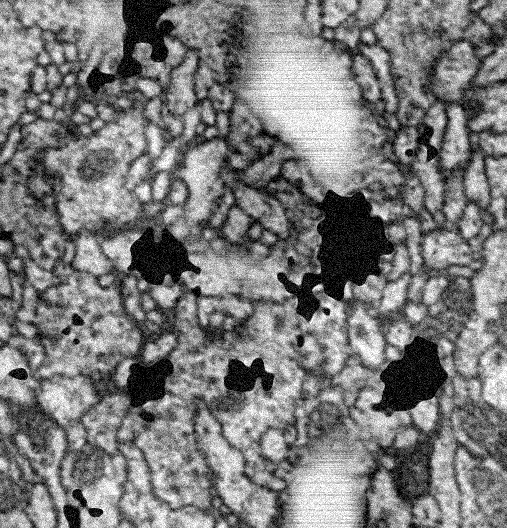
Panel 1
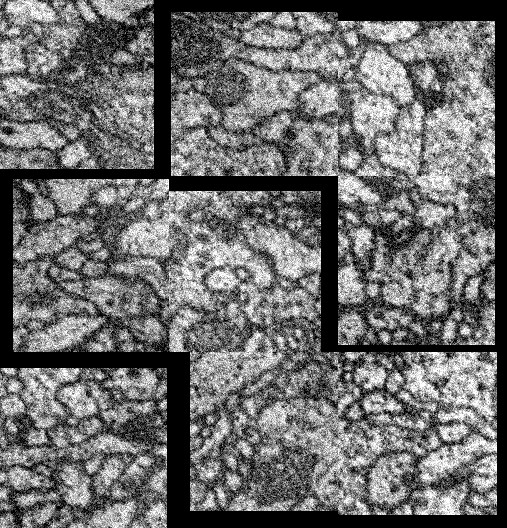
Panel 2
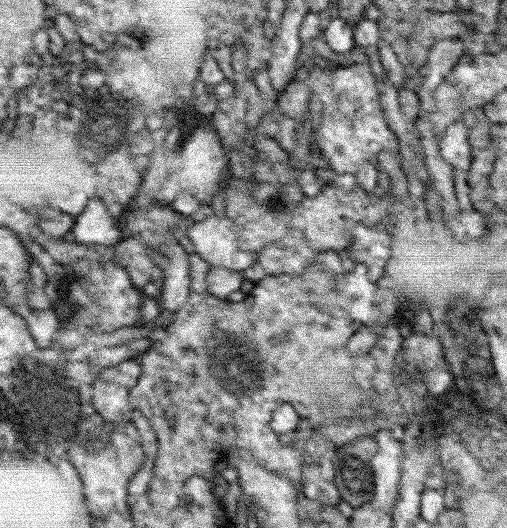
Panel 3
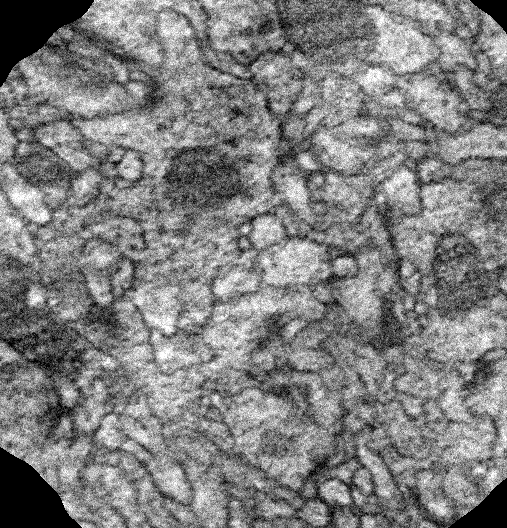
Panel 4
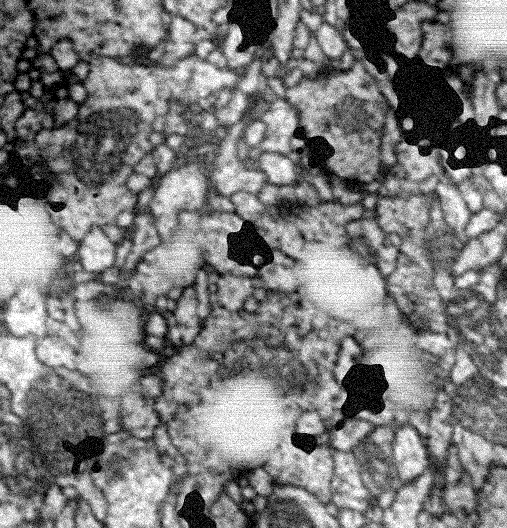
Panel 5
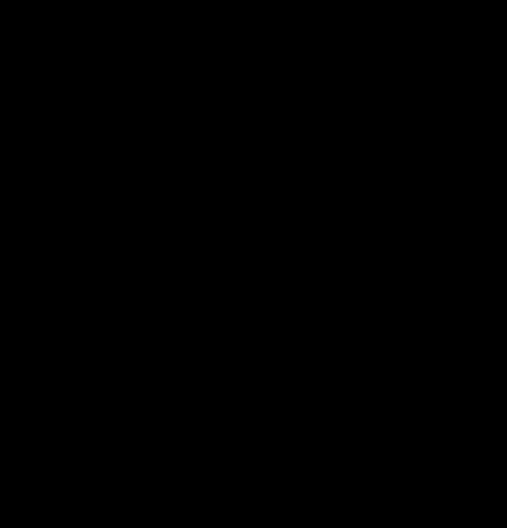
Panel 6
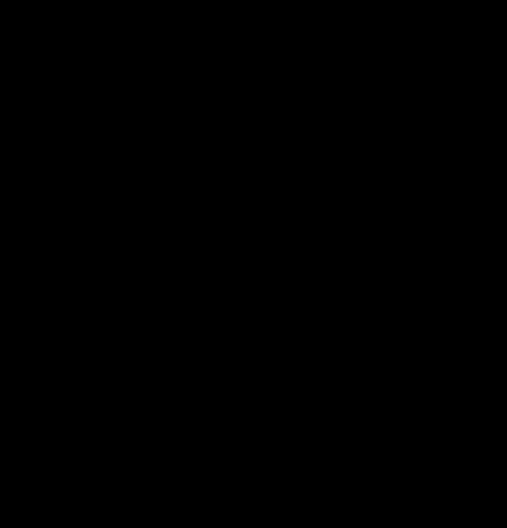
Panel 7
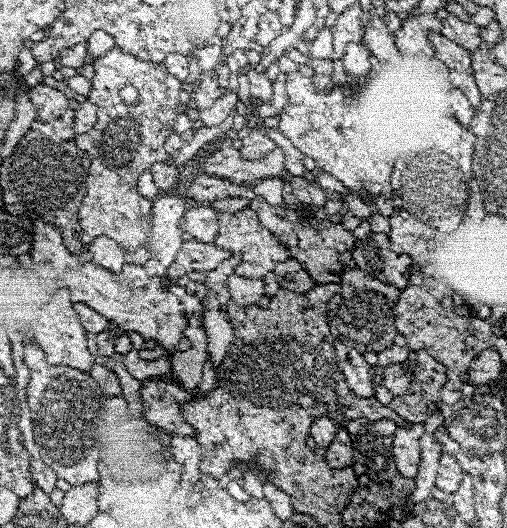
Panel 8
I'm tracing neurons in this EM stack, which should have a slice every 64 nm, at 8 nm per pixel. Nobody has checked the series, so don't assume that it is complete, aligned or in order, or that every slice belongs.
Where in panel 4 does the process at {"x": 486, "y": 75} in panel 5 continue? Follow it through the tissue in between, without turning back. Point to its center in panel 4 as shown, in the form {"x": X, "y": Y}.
{"x": 150, "y": 499}

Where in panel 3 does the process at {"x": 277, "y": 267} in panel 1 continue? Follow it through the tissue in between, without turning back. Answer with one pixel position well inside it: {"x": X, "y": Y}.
{"x": 291, "y": 257}

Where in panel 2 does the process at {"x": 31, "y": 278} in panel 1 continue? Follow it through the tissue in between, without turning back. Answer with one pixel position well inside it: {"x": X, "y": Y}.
{"x": 364, "y": 239}

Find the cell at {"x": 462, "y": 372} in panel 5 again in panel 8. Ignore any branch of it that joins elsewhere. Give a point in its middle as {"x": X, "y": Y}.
{"x": 487, "y": 367}

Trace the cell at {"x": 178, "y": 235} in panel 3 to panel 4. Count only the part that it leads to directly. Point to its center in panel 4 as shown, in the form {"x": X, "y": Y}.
{"x": 308, "y": 232}

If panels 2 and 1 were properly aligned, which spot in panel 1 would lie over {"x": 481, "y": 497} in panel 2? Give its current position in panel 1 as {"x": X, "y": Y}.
{"x": 474, "y": 155}

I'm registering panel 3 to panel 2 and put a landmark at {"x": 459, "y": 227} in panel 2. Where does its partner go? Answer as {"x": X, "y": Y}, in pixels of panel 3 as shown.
{"x": 60, "y": 350}

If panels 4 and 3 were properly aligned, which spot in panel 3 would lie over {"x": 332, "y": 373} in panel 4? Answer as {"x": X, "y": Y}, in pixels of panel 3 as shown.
{"x": 263, "y": 130}

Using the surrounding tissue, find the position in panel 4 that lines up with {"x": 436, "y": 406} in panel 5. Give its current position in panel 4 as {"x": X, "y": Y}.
{"x": 35, "y": 257}

